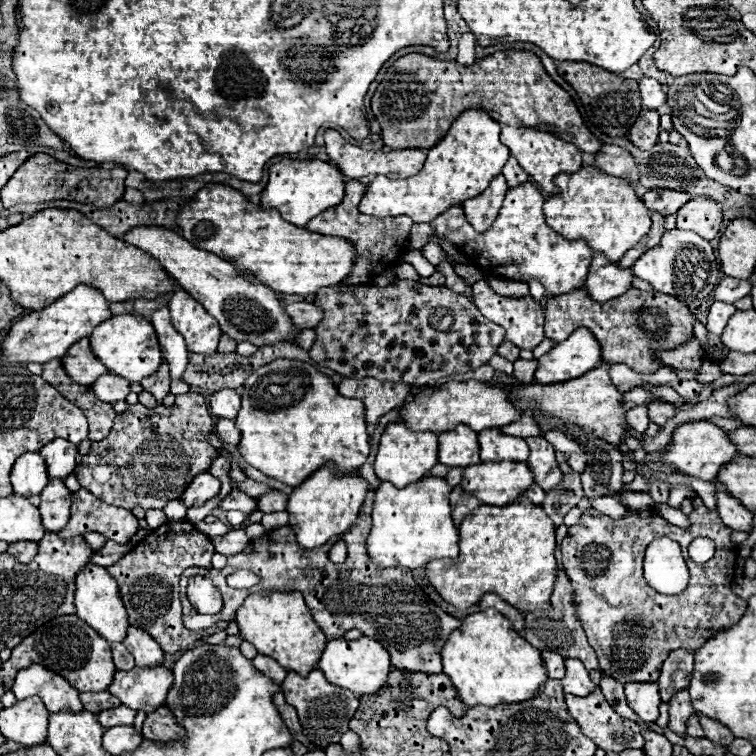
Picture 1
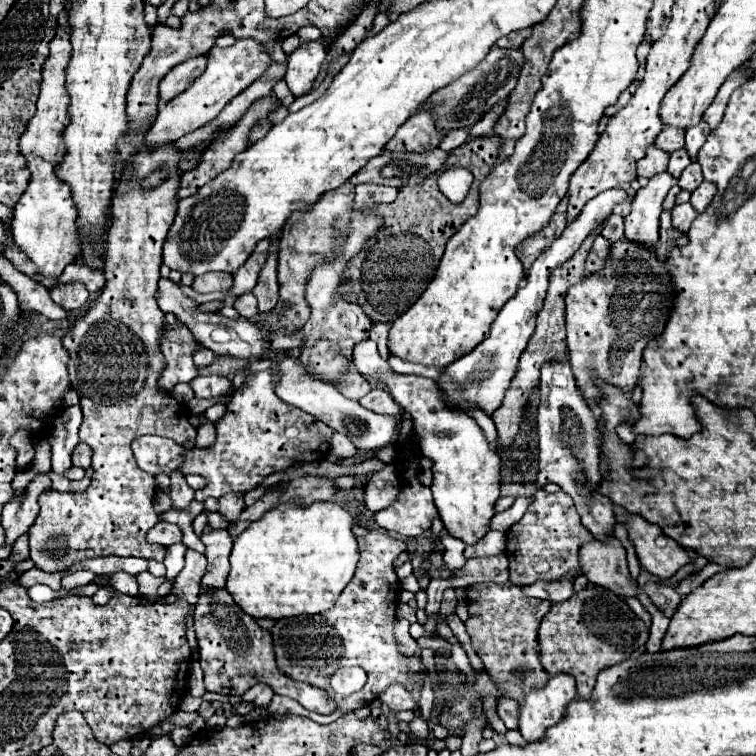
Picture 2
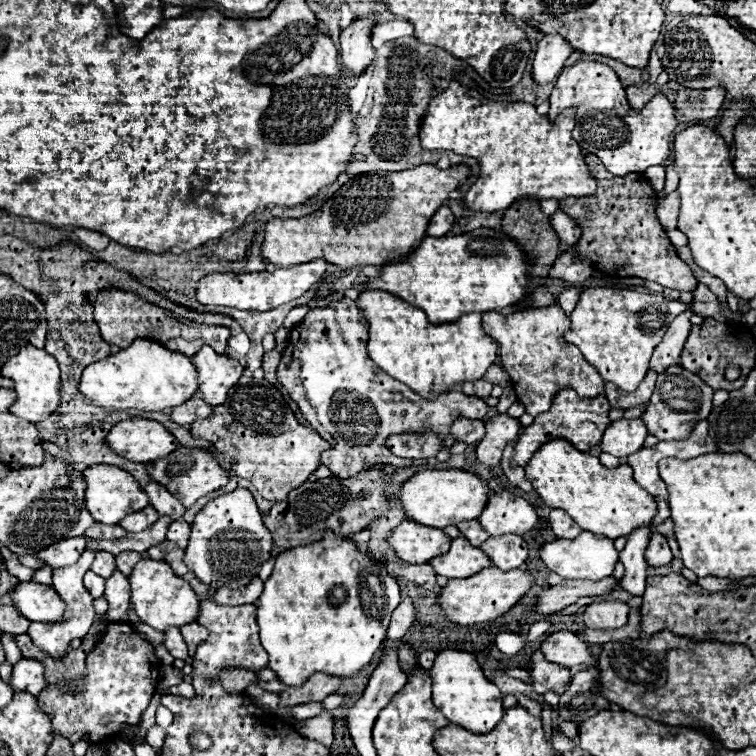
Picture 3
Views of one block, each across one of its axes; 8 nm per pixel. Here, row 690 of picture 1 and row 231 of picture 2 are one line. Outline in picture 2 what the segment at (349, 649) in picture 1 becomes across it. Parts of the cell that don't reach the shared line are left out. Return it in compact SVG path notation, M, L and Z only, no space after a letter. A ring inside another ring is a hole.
M354 208L352 222L350 222L350 236L348 236L346 244L342 246L342 252L338 254L336 260L318 266L312 272L312 278L306 286L306 300L312 308L312 316L306 322L306 326L298 332L300 336L308 338L302 348L302 356L300 356L300 362L308 368L308 372L320 374L322 380L332 382L344 396L354 396L354 398L362 398L370 392L370 384L366 382L366 378L362 378L362 374L358 370L354 370L350 354L352 354L352 348L356 342L368 338L372 322L362 312L362 308L358 308L358 304L350 304L350 302L342 300L342 296L338 296L338 286L342 284L340 278L346 268L346 262L352 256L356 256L356 252L362 250L362 244L366 244L366 240L370 236L374 236L374 232L378 232L380 226L382 226L382 218L364 216L364 210Z

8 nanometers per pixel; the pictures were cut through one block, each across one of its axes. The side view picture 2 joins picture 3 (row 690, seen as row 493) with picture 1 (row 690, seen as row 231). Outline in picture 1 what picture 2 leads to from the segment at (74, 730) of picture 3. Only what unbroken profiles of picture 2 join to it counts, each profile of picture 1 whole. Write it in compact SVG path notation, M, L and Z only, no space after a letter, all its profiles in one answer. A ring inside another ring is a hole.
M134 668L134 670L118 670L114 674L114 682L108 692L122 700L124 706L132 710L154 712L158 706L166 702L168 690L174 684L174 674L164 668Z

